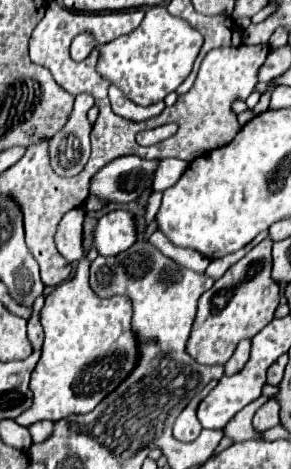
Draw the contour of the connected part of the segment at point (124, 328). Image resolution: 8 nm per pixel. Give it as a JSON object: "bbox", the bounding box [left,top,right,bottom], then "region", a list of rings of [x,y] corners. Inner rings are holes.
{"bbox":[18,208,138,428],"region":[[[74,208],[62,218],[62,224],[56,232],[56,248],[68,261],[78,261],[78,270],[74,280],[66,280],[58,284],[48,296],[40,310],[40,324],[44,328],[44,350],[42,358],[36,364],[30,380],[30,388],[34,392],[34,404],[30,412],[18,416],[18,424],[30,428],[40,420],[62,420],[72,414],[88,414],[92,412],[110,392],[114,392],[120,382],[128,378],[128,374],[138,364],[138,340],[132,330],[132,302],[126,296],[100,298],[92,292],[89,285],[90,260],[83,248],[84,210]]]}

